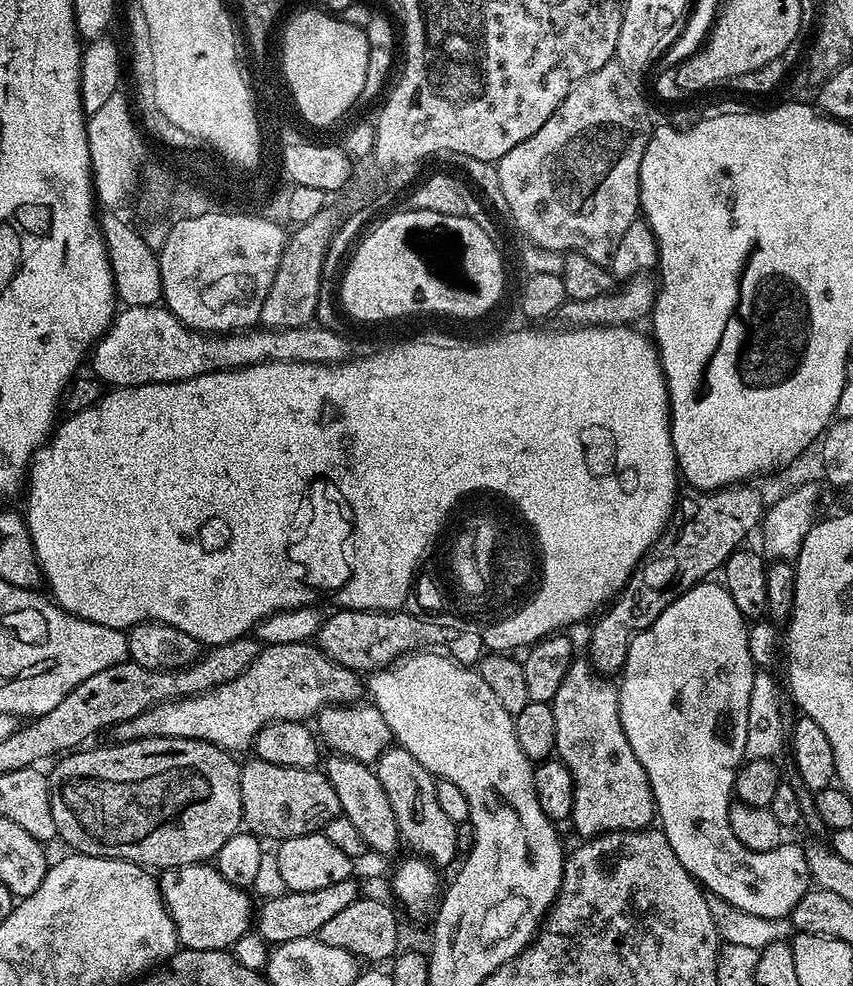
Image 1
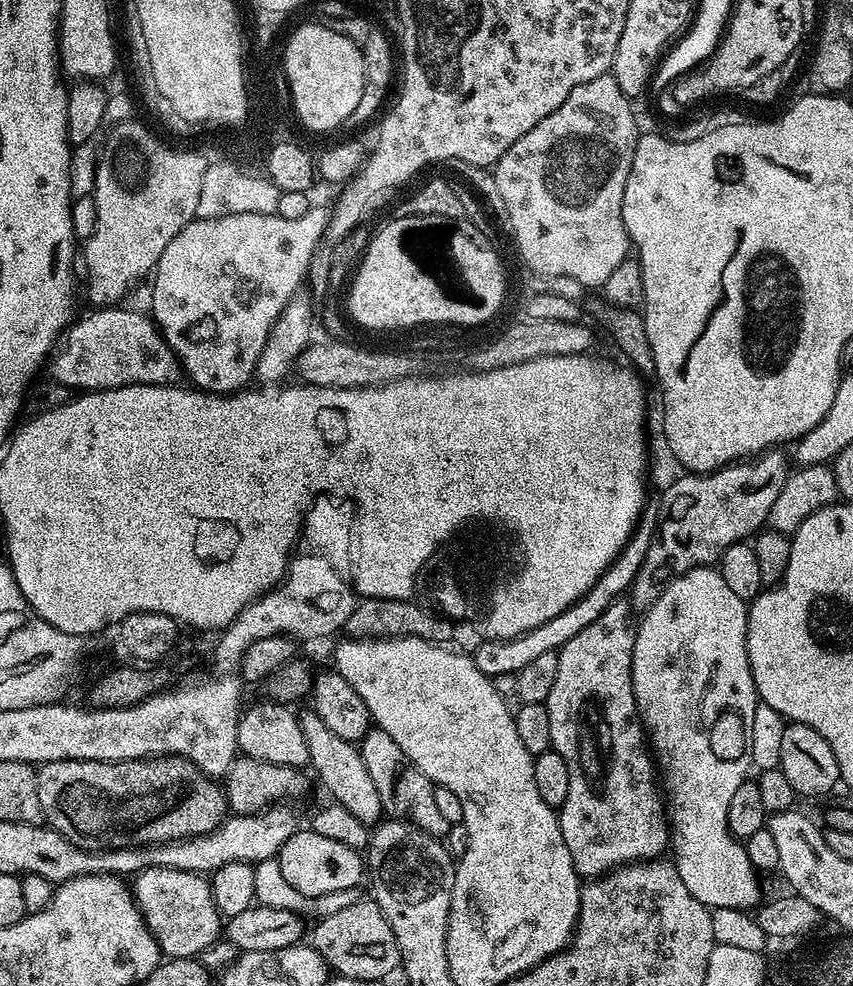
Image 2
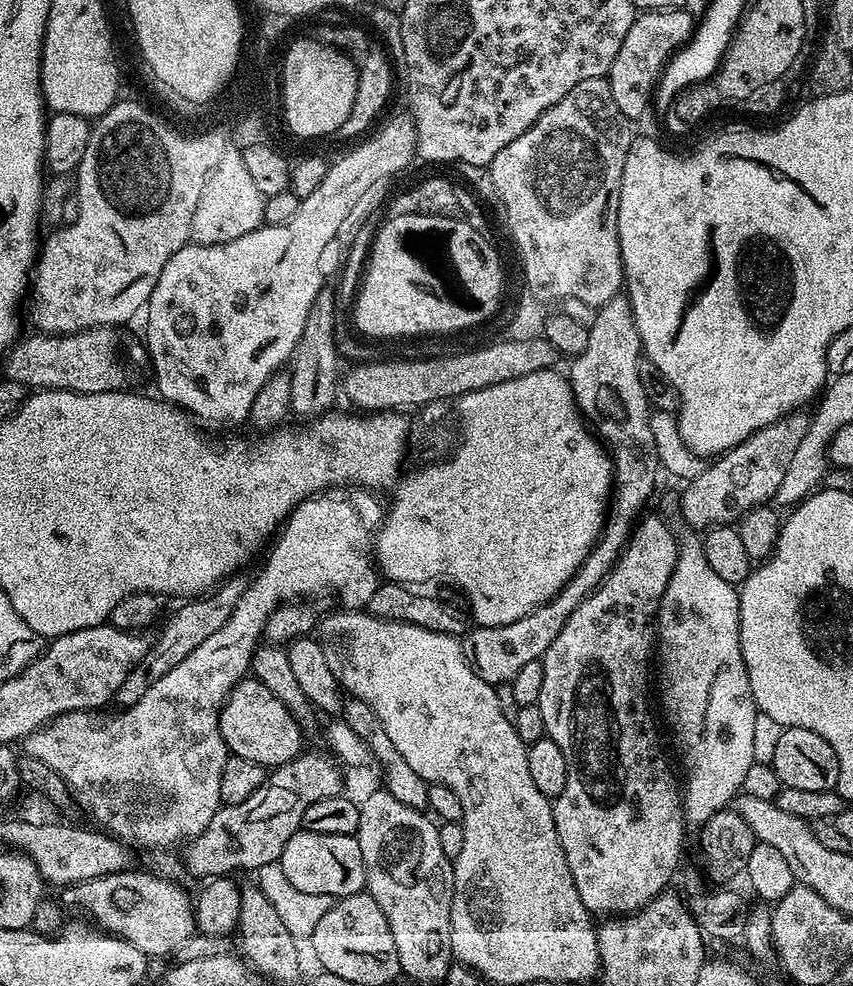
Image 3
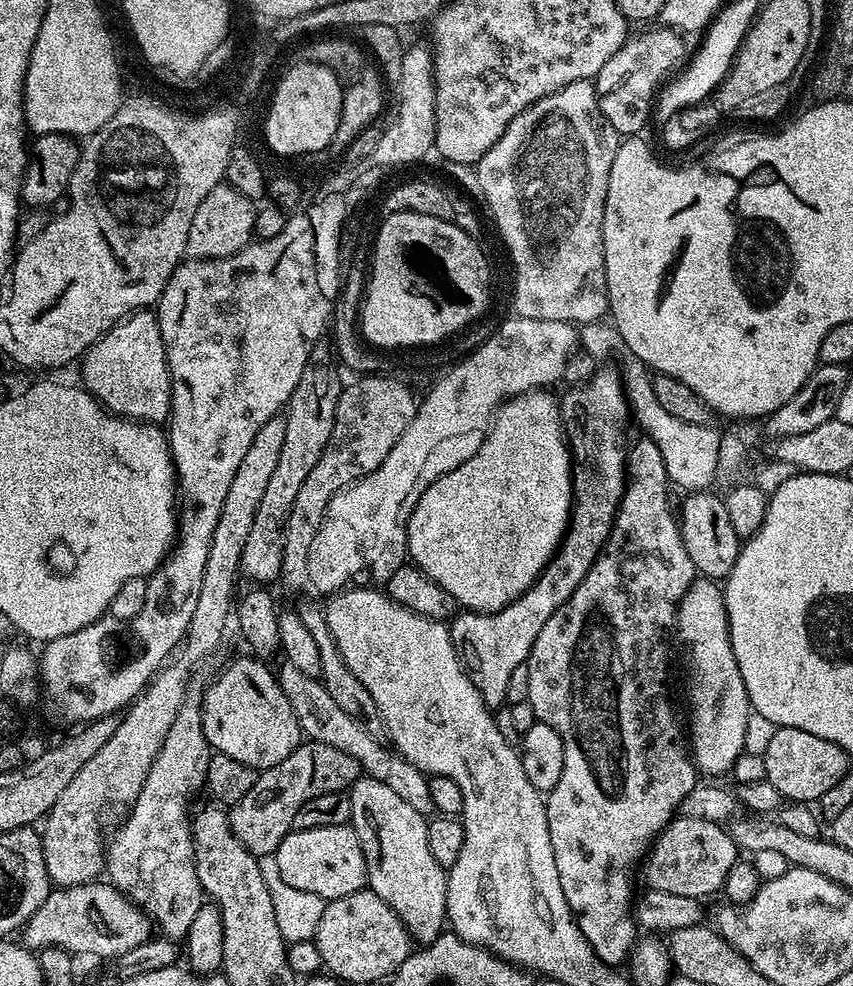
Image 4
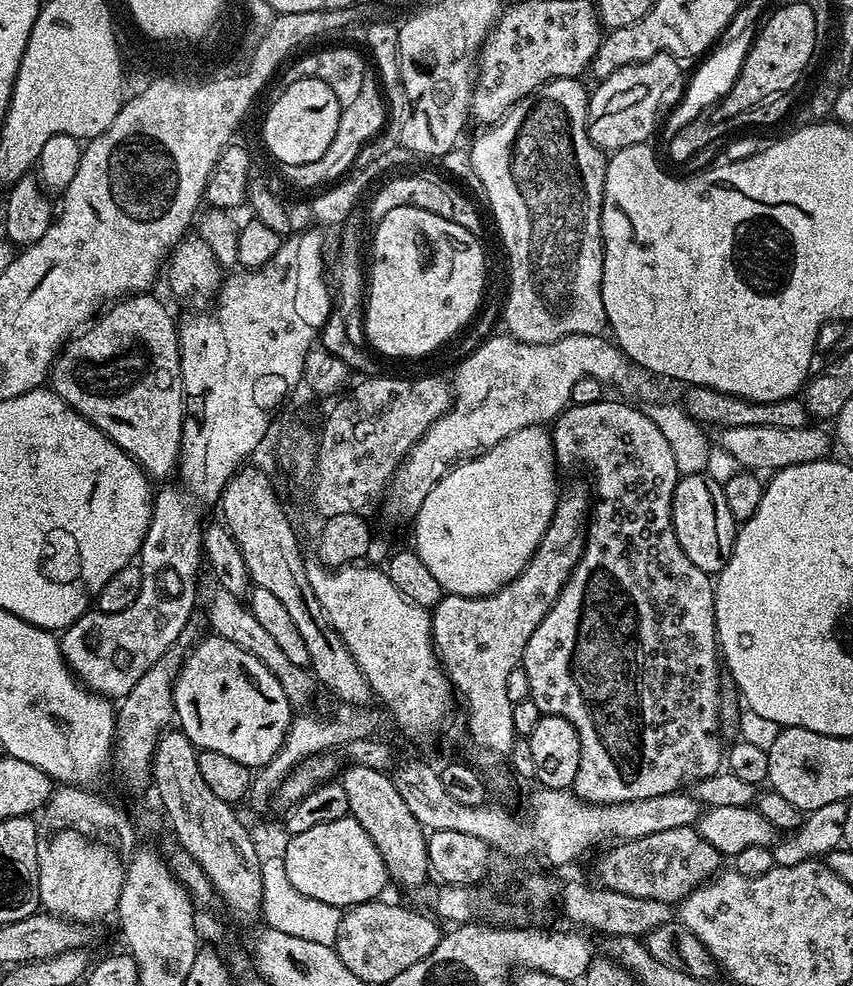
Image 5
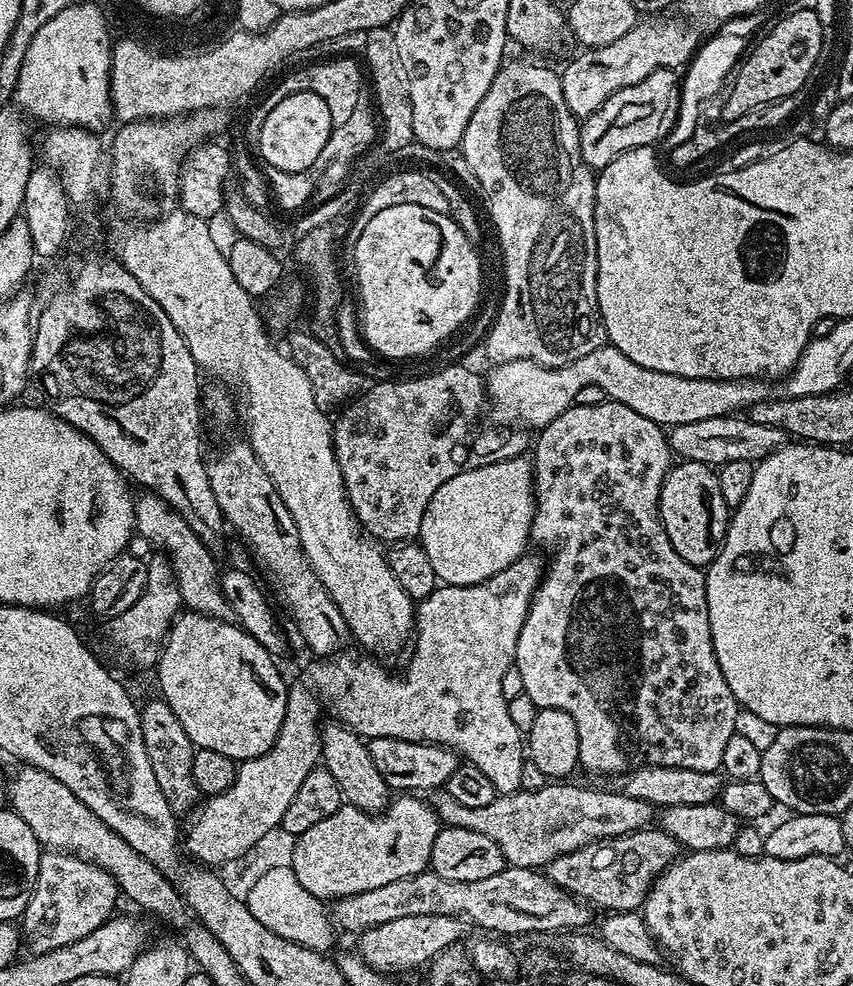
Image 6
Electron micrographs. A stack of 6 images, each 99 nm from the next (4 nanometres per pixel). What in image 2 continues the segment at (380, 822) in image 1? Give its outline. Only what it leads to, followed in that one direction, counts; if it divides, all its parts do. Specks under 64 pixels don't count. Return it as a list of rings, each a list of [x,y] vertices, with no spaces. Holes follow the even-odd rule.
[[[311,710],[299,713],[302,726],[302,738],[306,738],[306,754],[310,761],[310,768],[316,771],[318,779],[324,783],[324,788],[329,792],[331,799],[337,804],[346,806],[354,818],[358,818],[364,824],[375,825],[385,815],[382,806],[382,798],[378,798],[378,790],[366,770],[366,762],[362,762],[359,747],[353,741],[346,738],[338,738],[318,718],[318,714]]]

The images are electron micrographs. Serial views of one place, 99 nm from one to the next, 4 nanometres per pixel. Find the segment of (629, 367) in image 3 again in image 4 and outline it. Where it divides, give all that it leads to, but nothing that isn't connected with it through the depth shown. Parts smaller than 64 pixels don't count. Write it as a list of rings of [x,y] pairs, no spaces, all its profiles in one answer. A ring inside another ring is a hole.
[[[597,367],[595,374],[586,384],[572,386],[567,389],[568,393],[559,397],[560,423],[564,425],[564,438],[568,441],[568,450],[572,453],[572,517],[568,520],[568,528],[564,531],[564,538],[559,548],[552,556],[552,561],[542,570],[542,574],[532,585],[524,591],[510,606],[506,606],[500,612],[470,612],[461,611],[452,617],[450,631],[452,644],[460,655],[460,662],[467,672],[470,682],[482,694],[485,704],[496,710],[507,701],[506,686],[510,686],[510,674],[518,670],[518,666],[527,664],[528,655],[538,642],[538,634],[542,634],[542,628],[558,610],[578,590],[582,578],[590,574],[590,566],[600,556],[600,551],[606,546],[610,538],[610,530],[614,526],[616,512],[624,497],[624,489],[627,485],[628,474],[628,422],[630,424],[630,407],[625,392],[624,379],[621,373],[614,367]]]

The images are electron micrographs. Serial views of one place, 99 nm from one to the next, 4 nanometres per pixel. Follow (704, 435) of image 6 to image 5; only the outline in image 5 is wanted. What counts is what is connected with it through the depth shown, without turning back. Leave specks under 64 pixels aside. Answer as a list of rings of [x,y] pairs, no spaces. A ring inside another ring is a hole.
[[[734,426],[719,429],[719,447],[724,448],[726,454],[732,454],[739,467],[751,470],[753,473],[775,474],[781,468],[798,466],[802,462],[818,462],[829,459],[833,437],[820,428],[809,426],[798,430],[789,430],[782,426]]]

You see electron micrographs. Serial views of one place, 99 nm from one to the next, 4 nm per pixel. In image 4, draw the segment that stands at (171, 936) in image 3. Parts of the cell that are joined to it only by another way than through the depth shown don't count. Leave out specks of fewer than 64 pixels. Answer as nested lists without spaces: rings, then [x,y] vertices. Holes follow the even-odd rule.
[[[110,882],[53,887],[48,897],[24,923],[22,943],[33,950],[61,948],[80,956],[117,958],[146,943],[154,932],[147,912]]]

